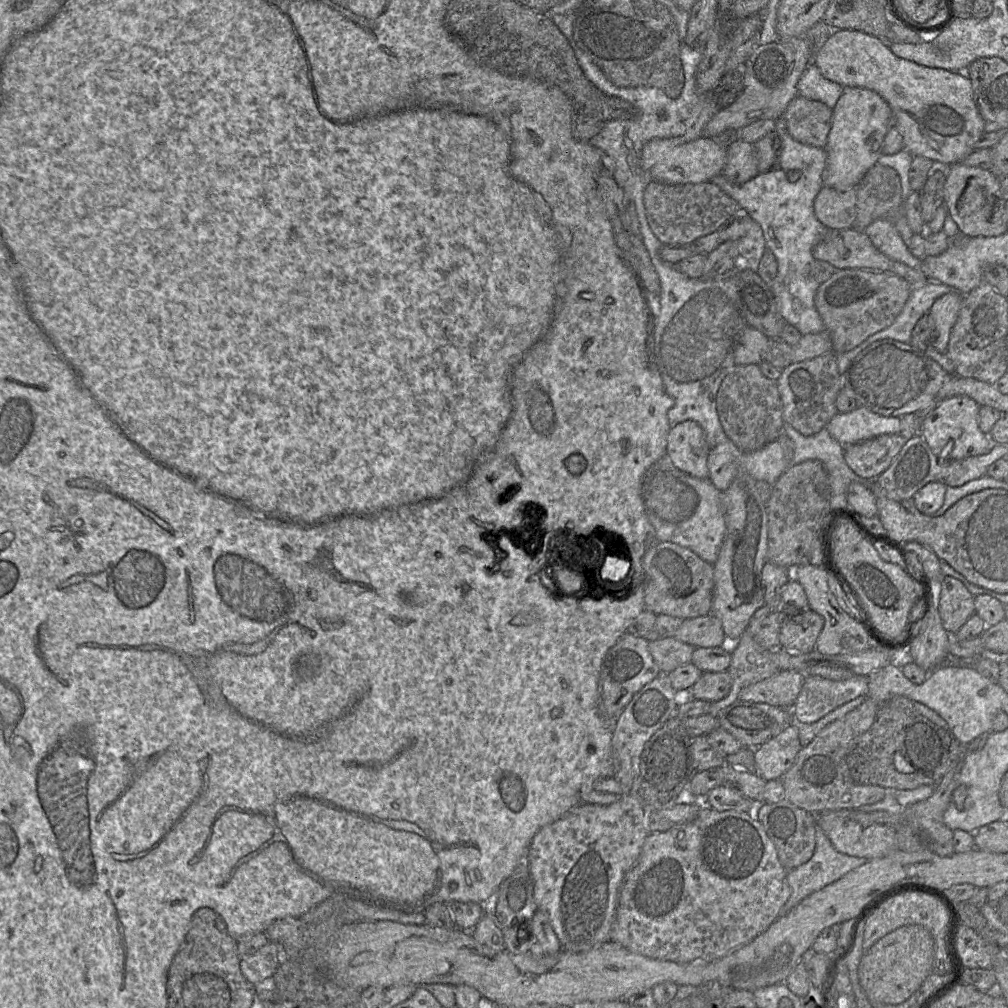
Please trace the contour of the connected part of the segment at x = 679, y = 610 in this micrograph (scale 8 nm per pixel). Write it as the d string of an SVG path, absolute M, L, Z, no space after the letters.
M657 542L645 555L645 610L681 620L711 613L714 587L713 564L706 562L690 549L673 542Z

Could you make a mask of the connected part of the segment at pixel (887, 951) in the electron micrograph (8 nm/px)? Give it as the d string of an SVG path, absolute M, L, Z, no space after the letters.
M906 925L890 932L866 951L858 966L860 985L870 1002L900 1004L906 1001L933 970L934 940L919 925Z

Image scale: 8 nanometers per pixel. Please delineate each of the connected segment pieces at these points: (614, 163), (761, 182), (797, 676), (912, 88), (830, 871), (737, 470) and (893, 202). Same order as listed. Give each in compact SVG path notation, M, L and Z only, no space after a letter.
M569 8L550 16L550 18L568 40L588 80L603 93L626 100L639 110L637 118L604 122L600 132L589 143L603 153L604 165L611 169L613 177L623 189L624 194L635 204L638 220L642 220L642 218L647 218L643 191L651 179L642 167L641 155L644 146L653 139L672 139L678 137L696 139L704 136L703 130L706 124L718 110L713 98L713 92L709 95L701 95L697 89L696 72L703 58L703 50L692 48L681 41L680 58L685 81L682 94L677 99L672 99L666 92L656 87L618 87L605 76L603 71L575 41L574 24L578 16L579 10Z
M783 117L776 120L775 130L781 139L775 168L758 173L744 184L735 184L723 174L713 177L710 182L733 198L739 208L747 211L761 226L766 247L778 264L776 277L767 285L780 315L801 335L815 334L826 330L814 303L816 291L821 283L811 276L811 266L815 262L812 250L828 229L818 221L813 210L815 197L823 186L822 173L826 166L827 153L824 148L794 140L786 130Z
M792 670L778 671L773 676L743 688L738 699L753 703L766 703L792 713L805 676Z
M833 30L824 45L815 53L813 63L818 67L824 78L836 82L843 87L867 88L878 93L887 102L891 109L896 125L903 137L903 148L913 156L923 156L940 167L948 167L955 163L962 162L962 160L974 150L973 145L984 133L984 122L979 114L974 100L972 84L965 73L953 72L940 68L930 68L903 58L899 58L891 51L889 44L878 37L858 30Z
M816 826L815 850L811 859L791 870L787 870L787 882L790 887L790 895L783 905L780 916L787 914L799 902L810 894L824 888L825 886L837 881L848 872L865 864L868 859L849 856L838 852L832 845L825 833Z
M729 438L710 449L707 465L709 479L720 492L725 491L741 474L748 474L757 481L763 480L773 485L789 466L785 461L783 449L778 440L768 443L759 450L744 452Z
M875 163L863 176L855 187L856 193L856 218L854 229L863 231L868 225L877 219L890 221L898 231L904 243L908 246L913 232L909 227L904 212L904 198L900 177L891 167Z

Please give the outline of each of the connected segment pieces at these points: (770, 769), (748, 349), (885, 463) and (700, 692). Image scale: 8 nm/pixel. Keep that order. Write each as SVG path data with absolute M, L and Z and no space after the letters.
M794 722L754 749L757 774L766 782L781 779L802 749L798 725L799 723Z
M747 326L741 333L738 345L734 352L736 366L757 364L765 361L768 340L762 332Z
M900 434L879 435L844 446L844 459L856 475L873 481L890 466L905 442Z
M728 671L704 672L690 688L693 699L717 702L728 695L732 686L732 678Z

